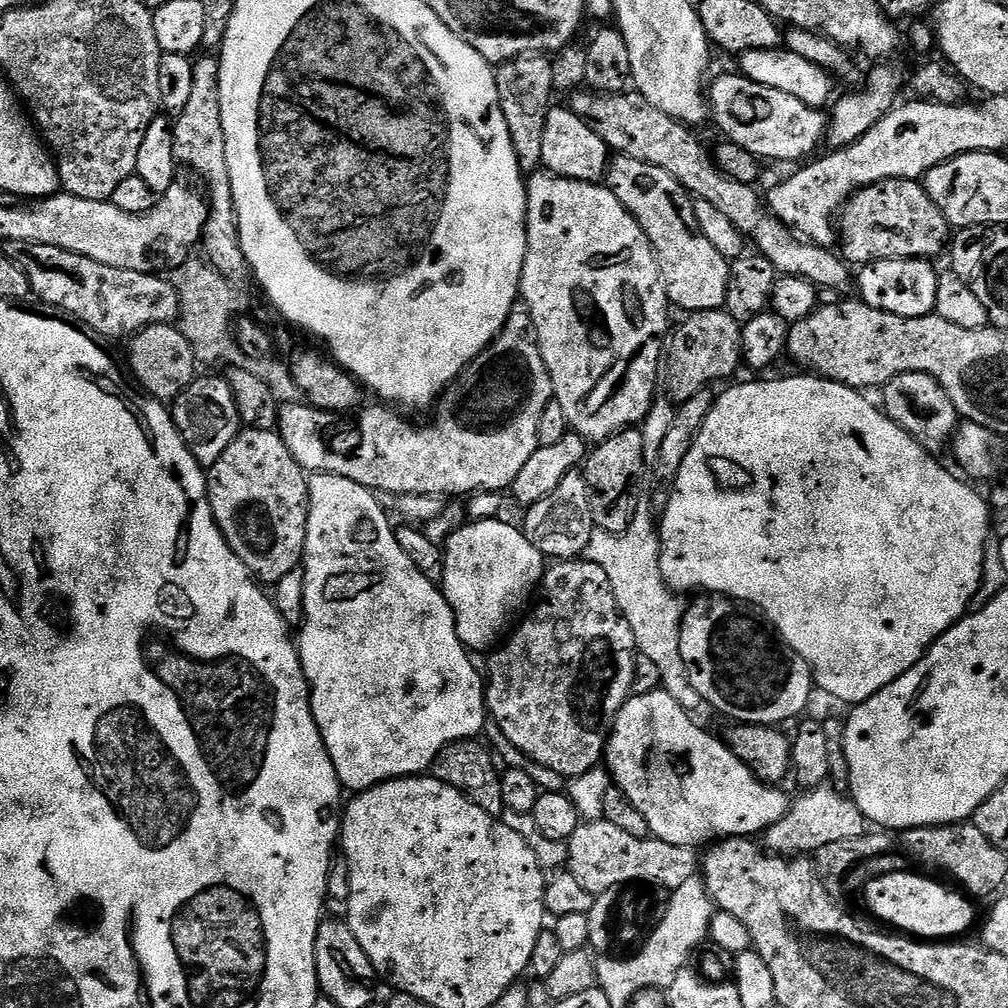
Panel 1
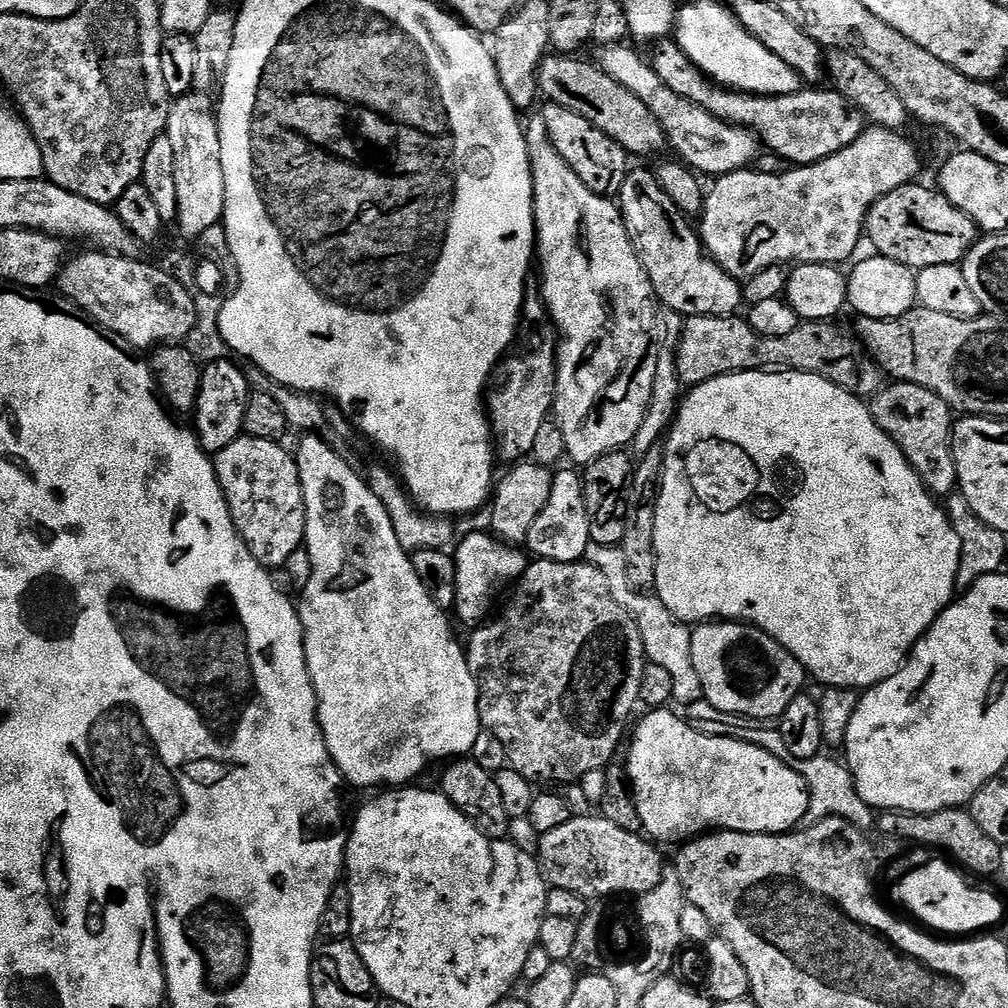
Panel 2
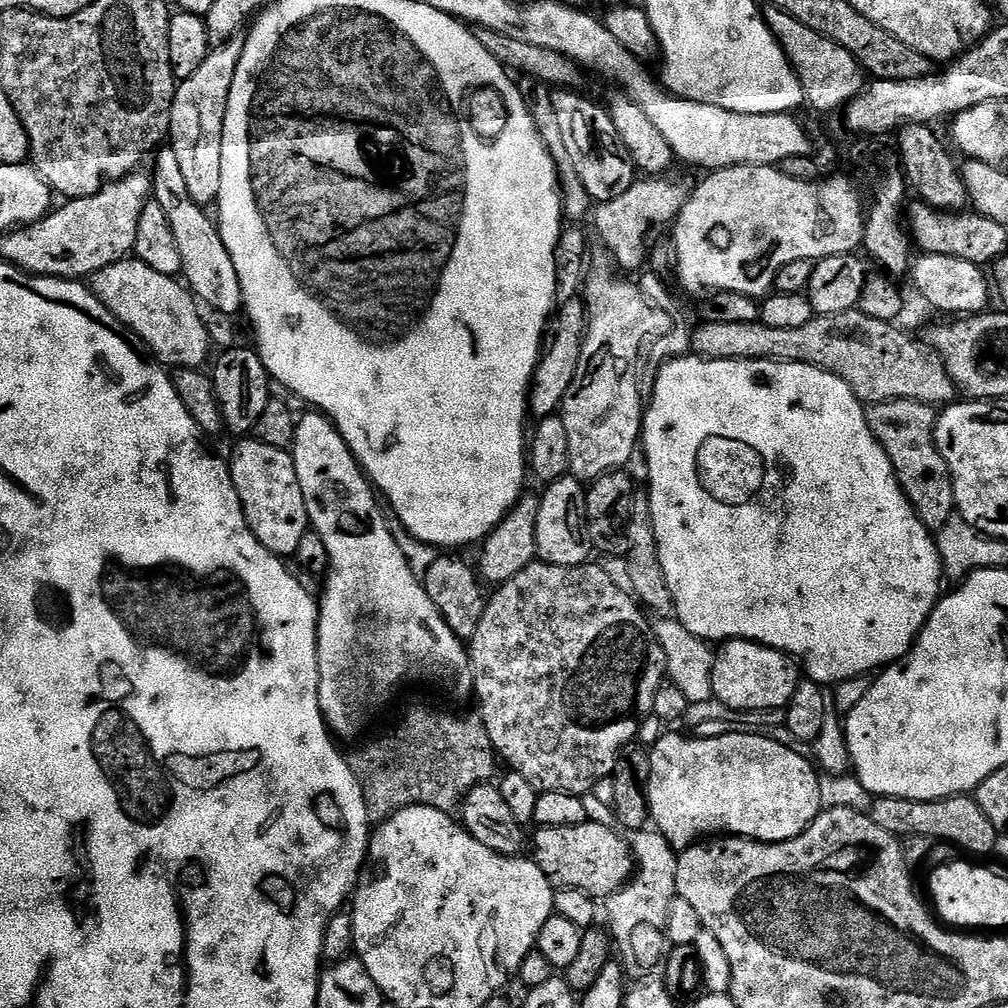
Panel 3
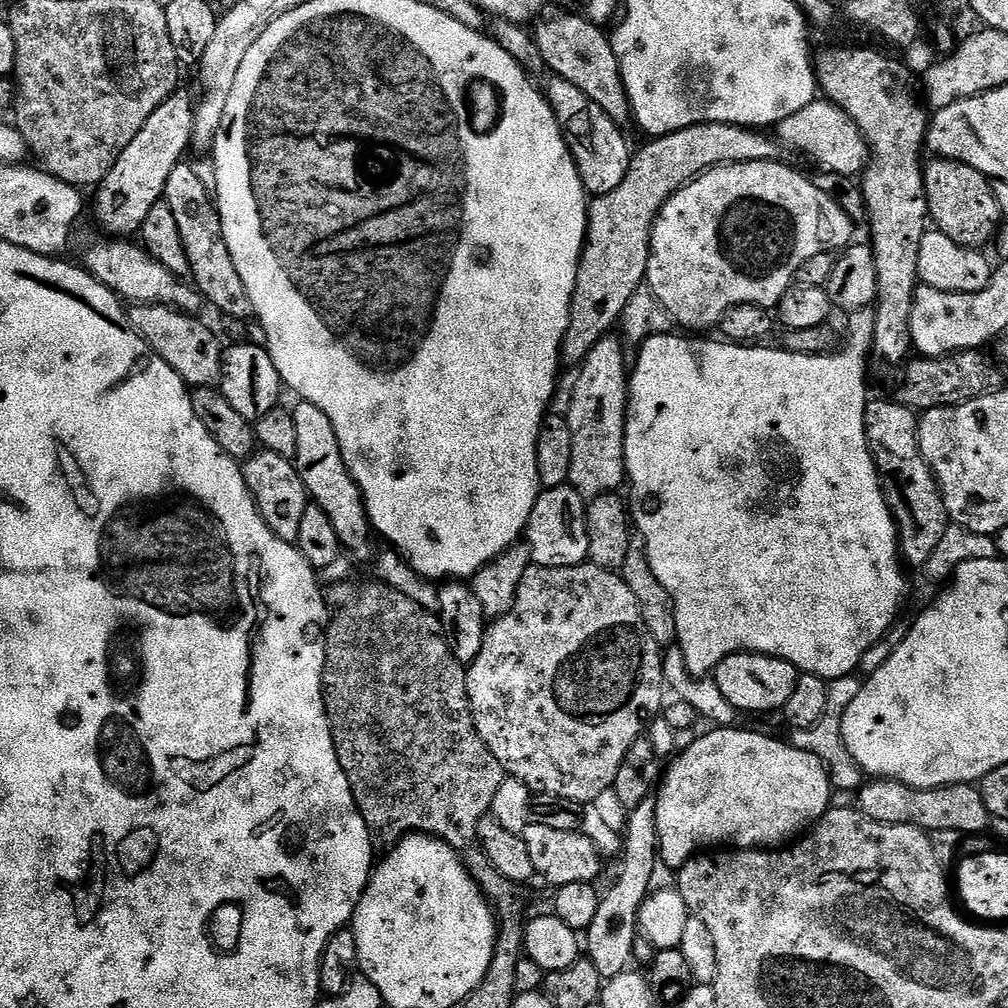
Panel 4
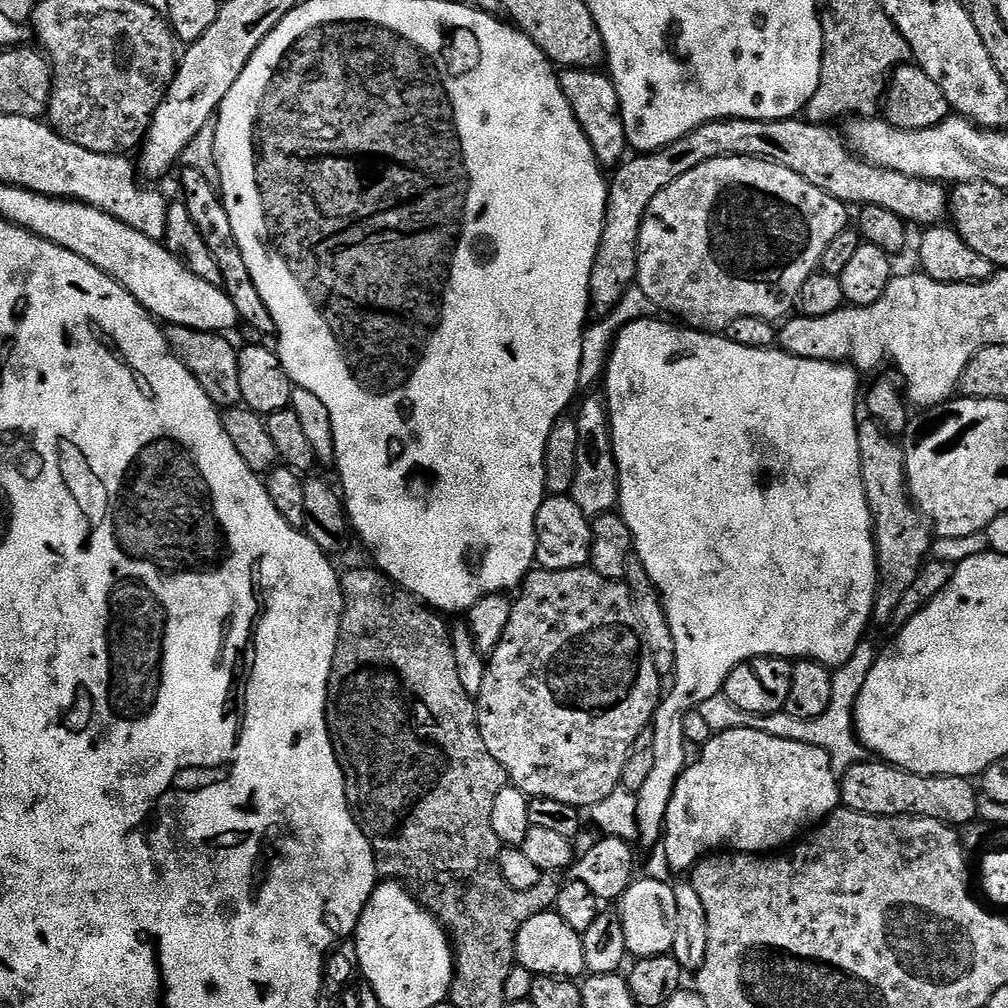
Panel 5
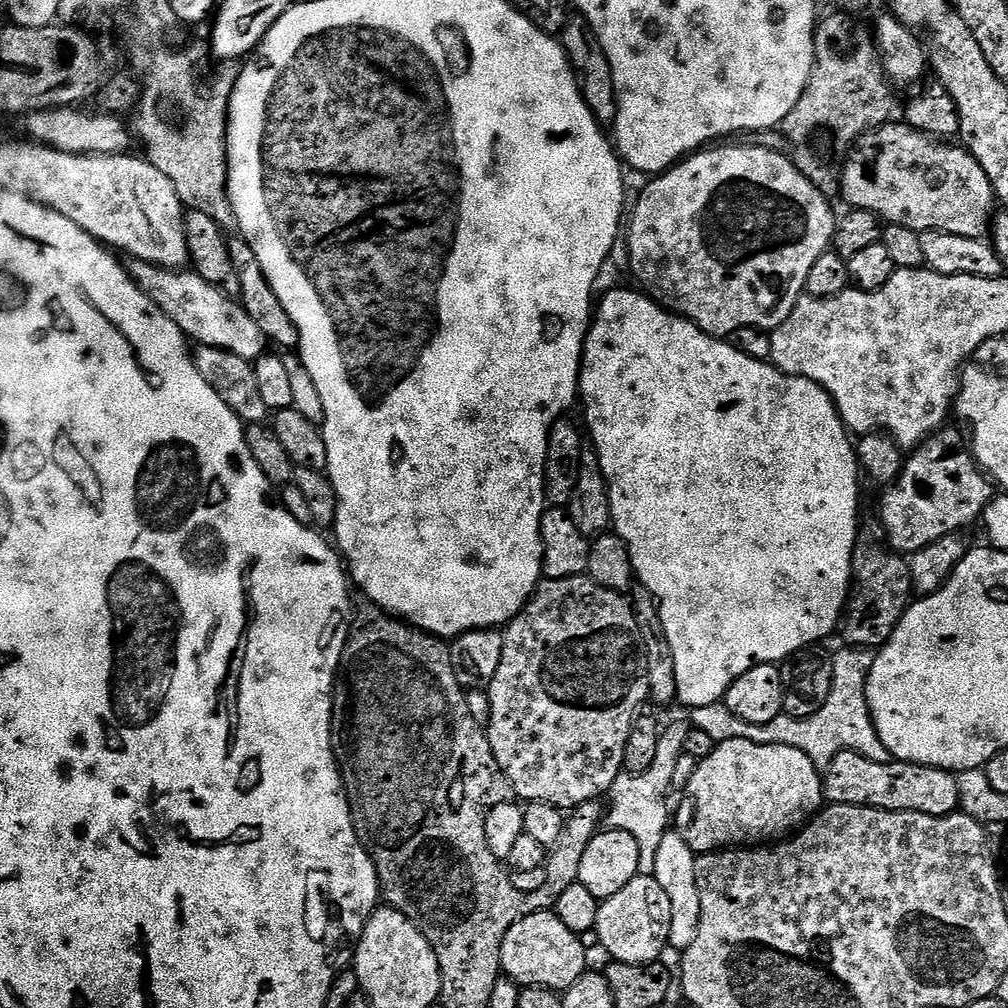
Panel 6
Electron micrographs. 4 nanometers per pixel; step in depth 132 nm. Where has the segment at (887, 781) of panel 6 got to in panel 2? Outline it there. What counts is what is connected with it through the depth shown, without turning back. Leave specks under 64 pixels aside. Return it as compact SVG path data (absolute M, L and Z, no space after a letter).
M947 808L941 812L894 812L884 810L878 816L878 828L885 836L896 836L905 842L929 850L941 848L961 869L969 868L976 876L995 877L1000 871L1001 845L994 842L974 822L971 811L964 808Z

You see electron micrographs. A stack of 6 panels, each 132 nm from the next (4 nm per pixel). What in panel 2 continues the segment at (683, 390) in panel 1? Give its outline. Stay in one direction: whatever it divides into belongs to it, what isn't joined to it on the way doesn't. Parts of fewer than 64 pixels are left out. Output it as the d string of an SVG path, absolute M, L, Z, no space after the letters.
M739 315L731 316L690 316L683 321L680 341L675 341L676 373L684 386L705 384L719 376L729 376L731 372L809 372L815 376L834 382L852 396L871 398L885 387L886 376L880 371L880 365L868 354L868 349L860 343L851 331L839 328L836 322L802 322L794 334L786 338L766 338L759 336L750 327L747 319Z

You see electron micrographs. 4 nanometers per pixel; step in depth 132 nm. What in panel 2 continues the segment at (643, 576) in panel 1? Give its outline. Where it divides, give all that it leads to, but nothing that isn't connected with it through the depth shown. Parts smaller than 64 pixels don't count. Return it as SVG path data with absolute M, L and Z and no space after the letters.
M589 544L584 560L593 564L602 574L606 574L606 582L610 582L610 590L614 598L632 615L638 630L642 634L644 655L651 663L662 666L670 674L674 685L673 701L680 704L696 704L704 700L702 682L698 682L698 670L694 670L694 654L692 653L693 629L684 624L660 600L659 596L636 588L630 582L630 574L626 566L626 554L623 547L607 544Z

